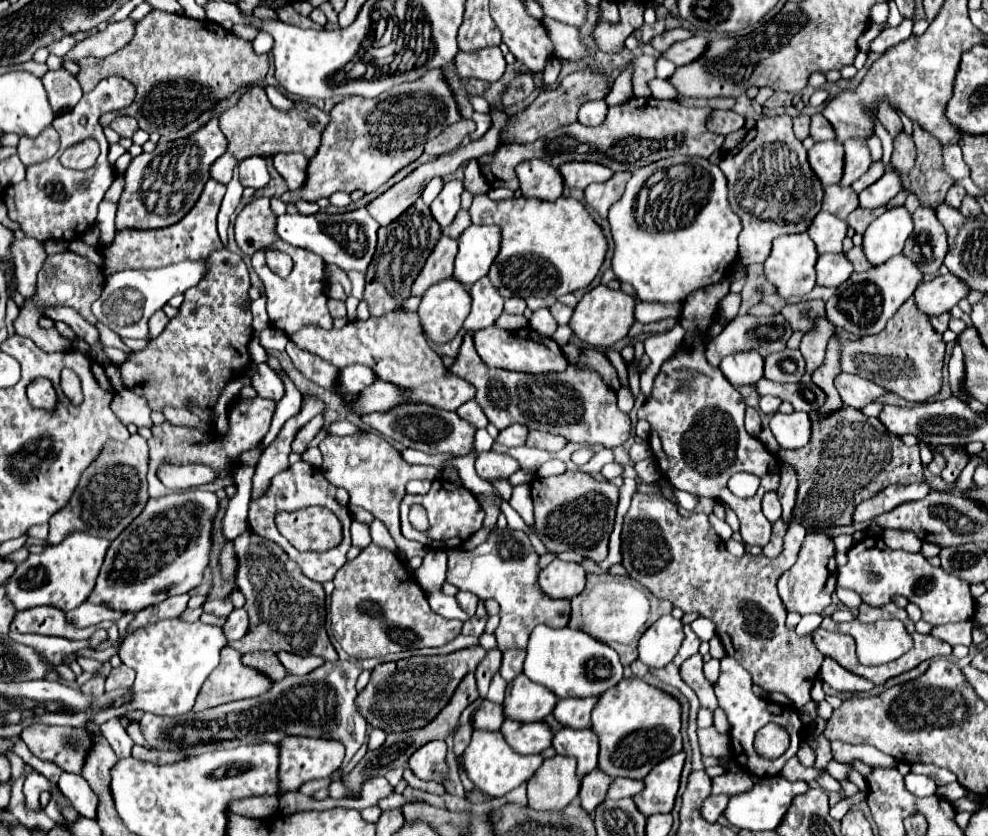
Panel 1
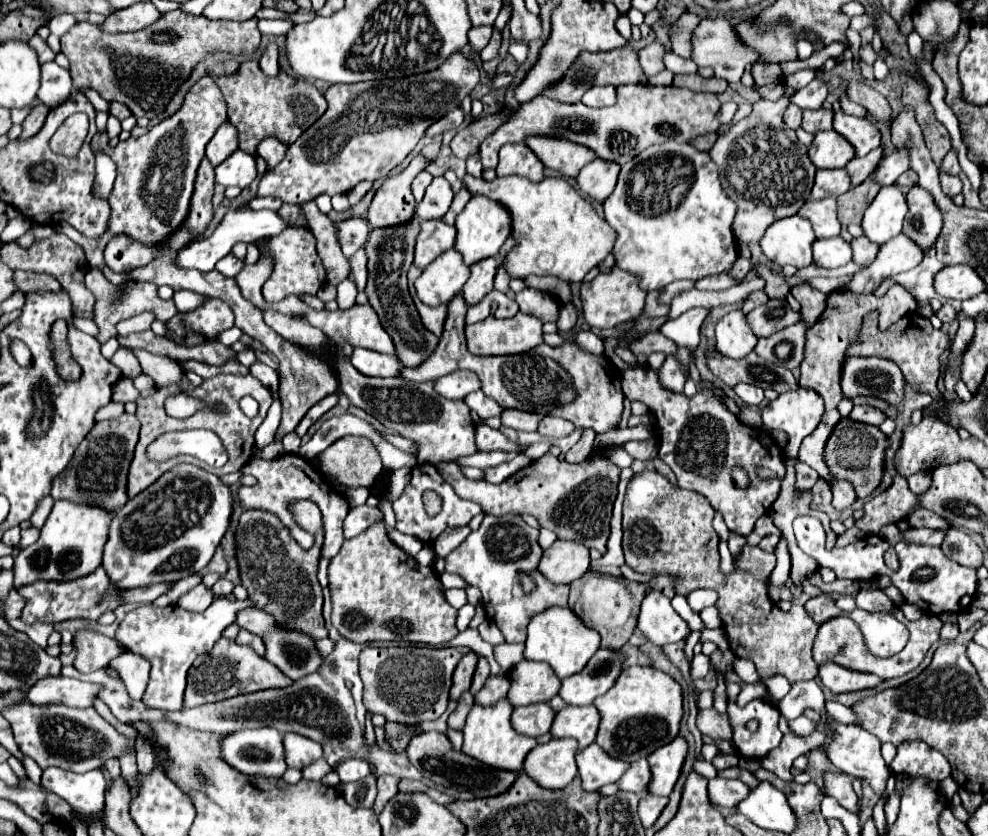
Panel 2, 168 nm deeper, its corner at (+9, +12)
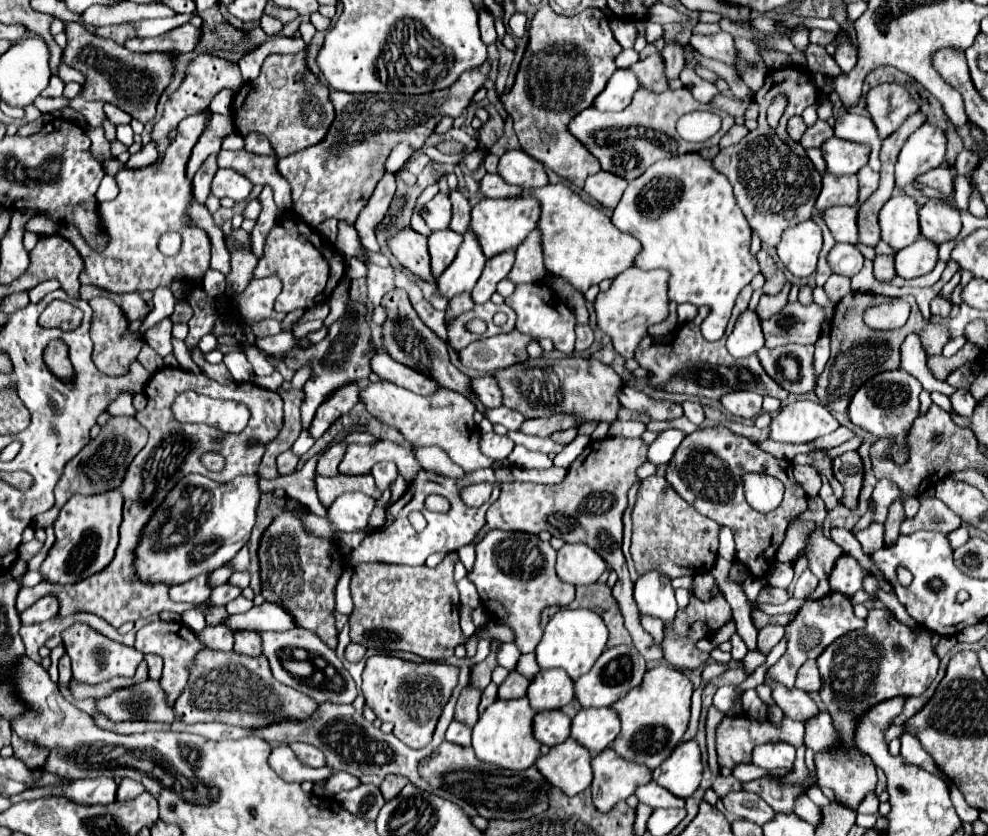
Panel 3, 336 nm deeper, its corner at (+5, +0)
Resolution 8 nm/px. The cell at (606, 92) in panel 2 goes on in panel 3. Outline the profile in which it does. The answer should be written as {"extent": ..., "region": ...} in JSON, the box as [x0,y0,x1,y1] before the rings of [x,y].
{"extent":[594,69,638,111],"region":[[[618,69],[610,77],[606,89],[596,97],[594,105],[600,111],[622,111],[630,105],[632,95],[638,91],[638,87],[638,77],[630,69]]]}

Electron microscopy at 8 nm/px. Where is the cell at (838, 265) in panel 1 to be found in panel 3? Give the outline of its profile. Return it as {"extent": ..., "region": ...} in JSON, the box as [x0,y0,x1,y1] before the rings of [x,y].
{"extent":[828,243,864,277],"region":[[[836,243],[828,253],[828,265],[836,275],[854,277],[862,269],[864,257],[856,245]]]}

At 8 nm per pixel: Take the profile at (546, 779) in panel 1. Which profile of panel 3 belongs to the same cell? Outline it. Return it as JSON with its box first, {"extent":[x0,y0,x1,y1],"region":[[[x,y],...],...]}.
{"extent":[536,739,592,795],"region":[[[566,739],[564,743],[550,749],[548,755],[536,759],[536,767],[544,773],[552,787],[560,787],[566,795],[576,795],[590,787],[592,783],[592,755],[576,739]]]}

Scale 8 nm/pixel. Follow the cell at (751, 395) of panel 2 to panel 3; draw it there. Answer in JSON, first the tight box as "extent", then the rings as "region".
{"extent":[720,391,762,419],"region":[[[732,391],[720,397],[720,403],[738,419],[754,419],[762,413],[762,397],[752,391]]]}

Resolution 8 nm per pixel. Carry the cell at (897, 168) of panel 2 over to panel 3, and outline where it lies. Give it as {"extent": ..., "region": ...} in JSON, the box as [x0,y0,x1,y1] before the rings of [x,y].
{"extent":[896,123,946,187],"region":[[[924,123],[904,143],[896,163],[896,187],[910,185],[918,175],[946,163],[946,135],[938,125]]]}

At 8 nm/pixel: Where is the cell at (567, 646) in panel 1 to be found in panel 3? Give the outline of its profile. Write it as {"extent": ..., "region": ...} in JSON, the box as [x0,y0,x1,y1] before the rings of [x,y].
{"extent":[536,609,608,679],"region":[[[560,609],[546,625],[544,637],[536,647],[536,659],[540,669],[564,669],[572,679],[588,673],[596,663],[596,657],[604,653],[608,641],[608,629],[600,615],[590,609]]]}

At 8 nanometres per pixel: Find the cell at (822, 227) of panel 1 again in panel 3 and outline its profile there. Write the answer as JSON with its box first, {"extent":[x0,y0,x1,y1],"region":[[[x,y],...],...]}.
{"extent":[824,207,858,243],"region":[[[832,207],[824,213],[826,225],[830,227],[838,243],[858,243],[858,207]]]}

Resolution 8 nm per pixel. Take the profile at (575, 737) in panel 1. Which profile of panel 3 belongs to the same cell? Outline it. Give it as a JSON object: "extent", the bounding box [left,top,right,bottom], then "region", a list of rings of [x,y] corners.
{"extent":[572,709,620,755],"region":[[[580,709],[572,719],[572,733],[576,741],[580,741],[592,755],[604,751],[620,733],[620,719],[614,709]]]}

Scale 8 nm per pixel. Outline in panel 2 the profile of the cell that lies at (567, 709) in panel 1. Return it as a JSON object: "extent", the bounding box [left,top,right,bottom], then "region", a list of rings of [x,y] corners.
{"extent":[560,649,622,705],"region":[[[600,649],[584,671],[574,677],[566,677],[560,687],[560,697],[566,705],[592,705],[592,701],[604,695],[622,671],[622,657],[618,651]]]}

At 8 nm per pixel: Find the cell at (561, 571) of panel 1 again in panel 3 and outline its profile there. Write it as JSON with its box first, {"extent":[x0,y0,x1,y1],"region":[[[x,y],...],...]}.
{"extent":[556,543,606,585],"region":[[[566,543],[558,551],[556,571],[564,583],[590,585],[606,571],[606,561],[584,543]]]}

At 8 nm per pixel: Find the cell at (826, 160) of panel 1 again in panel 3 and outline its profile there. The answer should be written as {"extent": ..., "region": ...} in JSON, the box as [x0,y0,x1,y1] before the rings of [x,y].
{"extent":[822,137,870,175],"region":[[[832,137],[822,145],[822,155],[826,159],[828,173],[832,173],[832,175],[852,175],[868,163],[870,147]]]}

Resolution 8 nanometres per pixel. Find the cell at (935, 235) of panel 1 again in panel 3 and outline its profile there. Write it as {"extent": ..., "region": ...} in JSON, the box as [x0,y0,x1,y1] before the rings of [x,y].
{"extent":[920,201,962,243],"region":[[[928,201],[920,209],[920,229],[922,235],[934,243],[946,243],[958,237],[962,231],[960,211],[944,201]]]}

